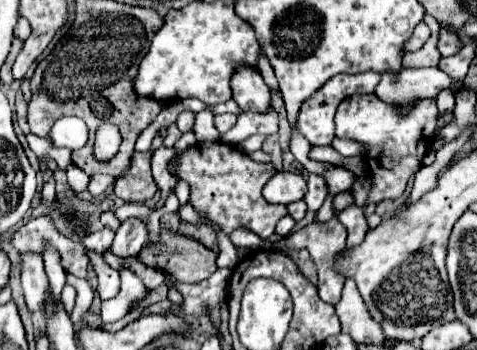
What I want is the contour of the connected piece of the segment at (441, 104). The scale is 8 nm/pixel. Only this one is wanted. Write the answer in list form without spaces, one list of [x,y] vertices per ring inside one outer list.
[[[459,82],[457,84],[453,84],[449,90],[443,90],[437,98],[435,98],[435,102],[437,102],[437,108],[439,108],[439,116],[443,114],[443,112],[449,112],[449,110],[453,110],[453,106],[455,106],[455,96],[451,94],[451,90],[453,88],[457,88],[457,86],[461,86]]]

